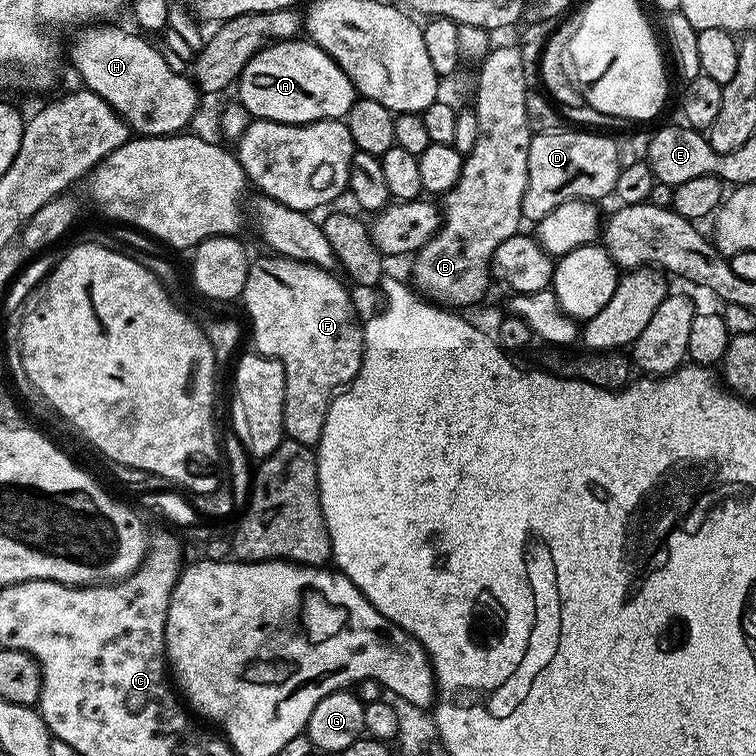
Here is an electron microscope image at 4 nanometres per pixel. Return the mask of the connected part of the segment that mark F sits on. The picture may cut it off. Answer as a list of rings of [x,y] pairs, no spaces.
[[[267,254],[261,260],[253,259],[248,265],[248,277],[244,287],[242,305],[248,311],[248,316],[252,319],[252,340],[256,343],[256,348],[261,352],[261,357],[271,358],[277,361],[281,368],[284,369],[284,431],[287,439],[297,440],[299,444],[309,446],[319,445],[320,435],[326,422],[328,408],[332,405],[332,397],[337,395],[341,390],[352,383],[354,377],[360,372],[362,358],[364,357],[364,334],[361,325],[356,324],[356,312],[352,309],[352,300],[348,297],[348,292],[335,280],[333,273],[326,269],[320,269],[313,264],[304,263],[300,260],[288,259],[285,256]]]

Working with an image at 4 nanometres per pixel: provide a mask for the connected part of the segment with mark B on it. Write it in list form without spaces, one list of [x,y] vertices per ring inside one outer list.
[[[493,47],[478,65],[480,77],[476,80],[476,104],[474,104],[475,114],[482,122],[478,140],[474,148],[465,155],[458,182],[442,197],[442,223],[439,232],[415,253],[411,261],[412,276],[417,284],[415,287],[428,290],[437,296],[435,297],[437,301],[445,300],[440,302],[456,310],[466,304],[478,303],[487,294],[488,283],[493,283],[494,280],[492,256],[507,245],[504,243],[519,230],[520,224],[522,225],[522,198],[528,185],[528,151],[534,135],[528,126],[526,114],[530,86],[524,78],[520,48]]]

